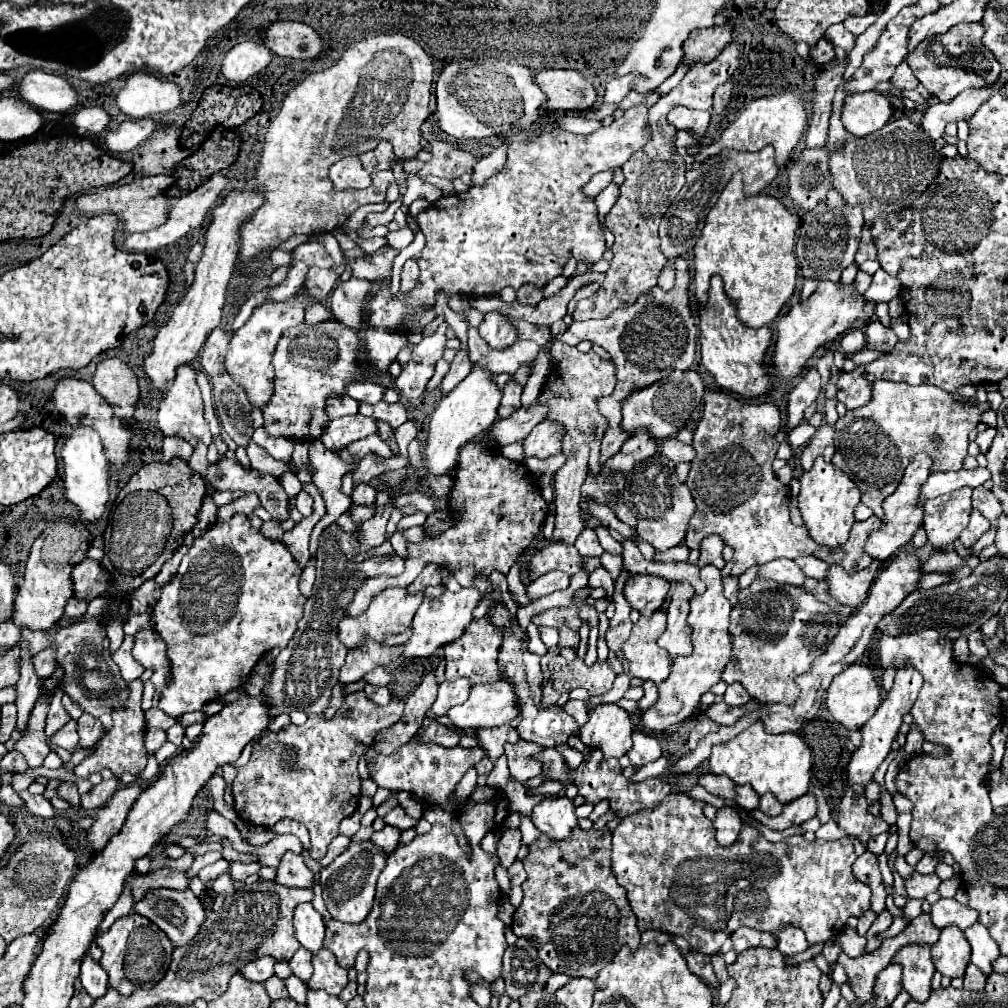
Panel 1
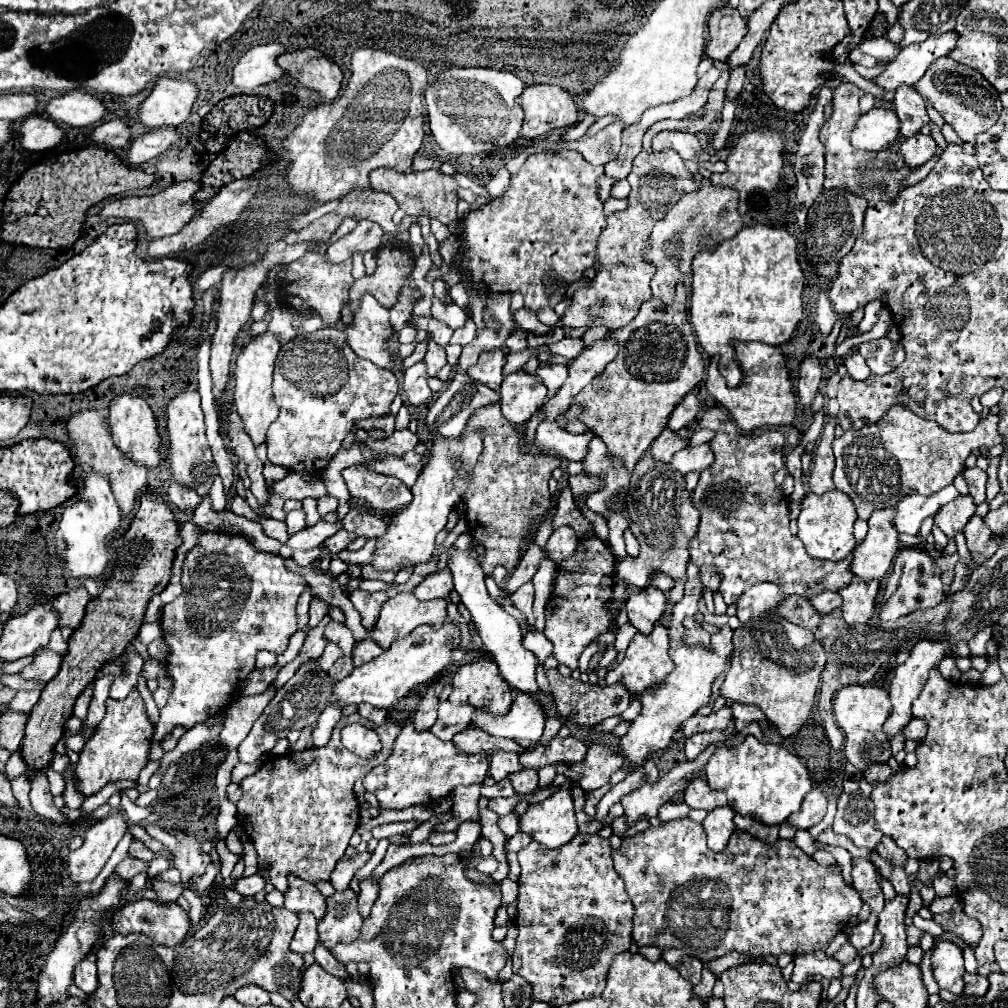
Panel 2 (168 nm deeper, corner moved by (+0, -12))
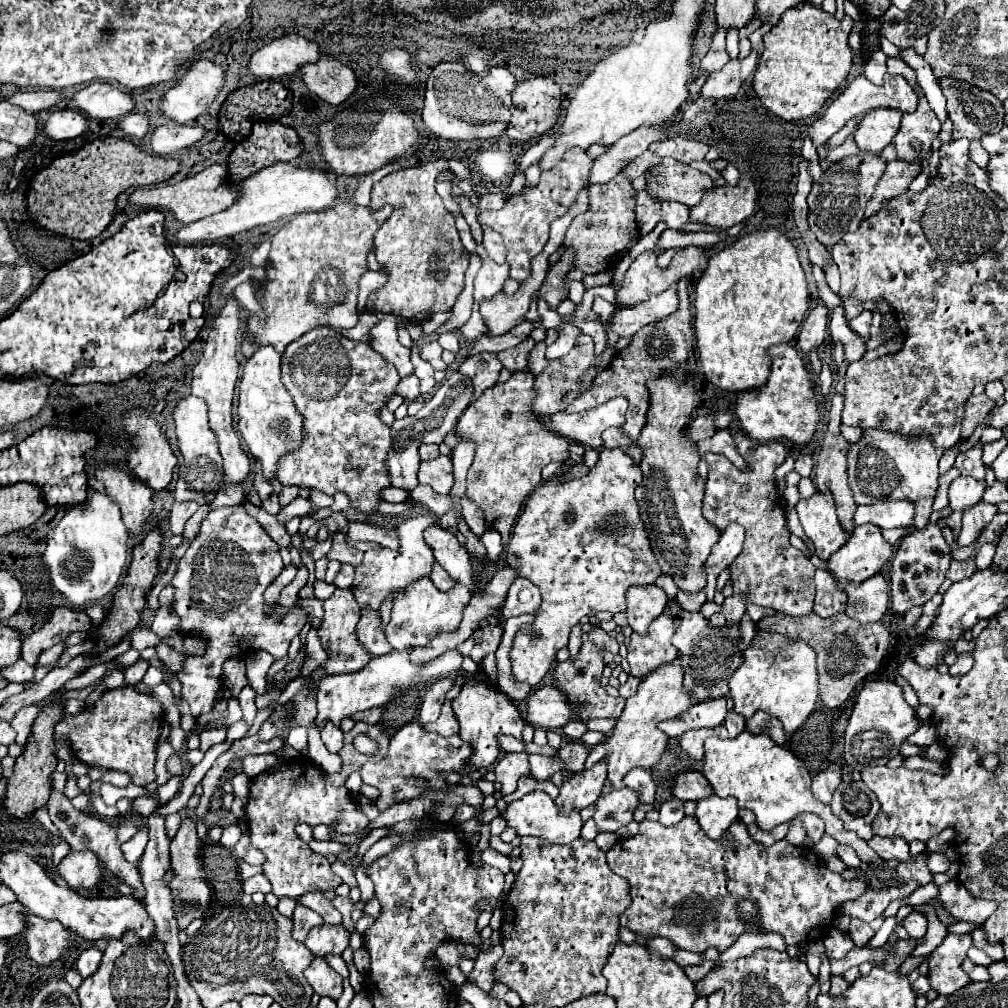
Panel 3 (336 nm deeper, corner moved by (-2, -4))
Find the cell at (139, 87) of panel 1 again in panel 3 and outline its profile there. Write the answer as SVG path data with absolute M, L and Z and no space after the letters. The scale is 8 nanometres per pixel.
M198 60L184 74L180 84L170 88L162 100L162 112L184 124L208 110L224 86L226 70L210 60Z

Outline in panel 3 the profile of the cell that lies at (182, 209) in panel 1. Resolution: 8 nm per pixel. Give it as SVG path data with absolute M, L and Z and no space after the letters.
M276 162L268 168L262 168L258 174L246 178L240 186L242 196L238 202L228 208L226 212L206 216L198 222L192 222L176 234L176 240L180 244L198 244L198 242L226 242L230 236L250 230L254 226L262 226L280 218L292 218L300 212L310 212L310 210L324 210L334 204L338 198L338 188L336 184L330 182L326 174L320 170L312 168L300 168L290 162Z

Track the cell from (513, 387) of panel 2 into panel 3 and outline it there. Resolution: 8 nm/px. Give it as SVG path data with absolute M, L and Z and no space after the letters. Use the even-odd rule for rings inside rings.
M580 334L576 338L576 346L572 348L572 352L566 354L564 358L560 358L560 360L544 362L544 350L546 350L546 344L540 342L540 344L534 346L534 350L530 352L530 358L528 358L528 368L534 372L534 388L538 392L532 408L538 414L548 414L550 416L550 414L566 410L568 404L578 398L578 392L590 390L590 384L594 382L594 378L609 366L609 363L596 362L596 358L594 358L594 342L586 334ZM596 364L599 365L598 370L594 369Z

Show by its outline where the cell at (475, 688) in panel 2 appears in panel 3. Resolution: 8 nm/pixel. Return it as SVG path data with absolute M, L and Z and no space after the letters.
M468 680L460 690L460 696L452 702L452 708L454 708L454 714L456 714L458 724L460 724L458 736L474 748L474 756L470 756L468 768L474 768L474 770L490 768L498 760L498 756L500 756L498 736L500 734L510 734L516 740L522 740L522 730L524 730L524 724L526 724L524 716L510 702L508 696L504 696L502 692L490 690L488 682Z

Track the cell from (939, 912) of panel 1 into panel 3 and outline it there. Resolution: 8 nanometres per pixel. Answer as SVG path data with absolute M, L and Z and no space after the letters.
M946 882L944 886L940 886L940 900L956 920L966 920L976 924L986 922L988 916L994 914L998 908L994 900L978 900L970 896L970 892L958 882Z

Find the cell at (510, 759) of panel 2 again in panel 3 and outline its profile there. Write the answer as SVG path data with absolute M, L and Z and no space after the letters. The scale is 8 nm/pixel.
M518 752L518 754L506 754L494 768L498 782L502 784L502 794L512 794L516 790L516 782L520 776L530 774L528 766L528 754Z

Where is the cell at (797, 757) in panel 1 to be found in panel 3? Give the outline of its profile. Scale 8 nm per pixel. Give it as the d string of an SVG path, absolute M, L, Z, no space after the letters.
M748 730L740 732L738 738L720 740L708 738L704 742L704 778L710 782L716 796L726 798L734 796L738 800L738 808L748 808L756 814L756 822L762 830L772 830L784 822L794 820L802 812L814 812L825 822L825 832L838 840L840 844L848 844L856 850L858 858L874 872L876 880L882 886L898 884L898 876L894 868L886 868L884 860L868 848L868 844L858 838L854 832L848 832L839 818L834 816L831 807L818 802L810 792L810 774L800 758L796 758L790 750L774 744L770 736L754 736Z

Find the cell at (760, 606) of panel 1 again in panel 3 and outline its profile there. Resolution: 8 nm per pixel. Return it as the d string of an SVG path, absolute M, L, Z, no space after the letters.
M758 630L744 652L744 664L730 680L730 696L734 710L740 716L750 718L754 712L764 710L766 714L778 718L784 724L784 732L790 736L812 714L818 700L816 652L802 640L790 644L782 634Z

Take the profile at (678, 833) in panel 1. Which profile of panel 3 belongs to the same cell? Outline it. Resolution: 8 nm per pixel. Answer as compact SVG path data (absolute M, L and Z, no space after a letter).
M684 816L676 826L670 826L670 828L662 826L660 822L642 820L638 834L632 836L632 838L626 838L626 840L618 840L618 842L606 852L606 858L608 858L610 870L612 870L614 874L622 876L622 878L630 884L632 904L626 908L626 912L622 912L622 916L620 916L620 926L626 926L628 930L632 930L632 932L636 932L636 934L640 934L640 936L644 936L644 938L664 936L664 938L668 938L676 948L682 948L682 950L688 950L688 952L704 952L706 948L716 948L718 952L724 952L726 948L730 948L730 946L736 942L736 938L746 930L746 926L738 920L738 914L736 914L736 908L734 908L734 904L736 904L738 900L748 898L748 900L754 900L754 902L758 904L758 908L760 908L760 918L762 918L760 924L762 924L762 928L764 928L766 932L778 932L778 934L782 934L784 940L786 940L786 944L806 946L810 940L822 938L822 936L828 932L830 924L834 922L834 908L836 908L838 904L842 904L842 902L846 902L846 900L854 900L854 898L858 898L858 896L862 896L862 894L866 892L866 882L864 882L862 878L844 880L840 874L830 872L830 870L824 866L824 862L822 862L810 848L794 846L794 844L790 844L790 842L786 842L786 840L780 840L780 842L776 842L776 844L772 844L772 846L762 846L762 844L754 842L754 840L748 836L748 832L746 832L746 824L740 822L740 820L736 820L736 822L724 832L724 836L722 836L720 840L710 840L710 838L702 832L702 828L700 828L700 824L698 824L698 820L696 820L694 816Z

